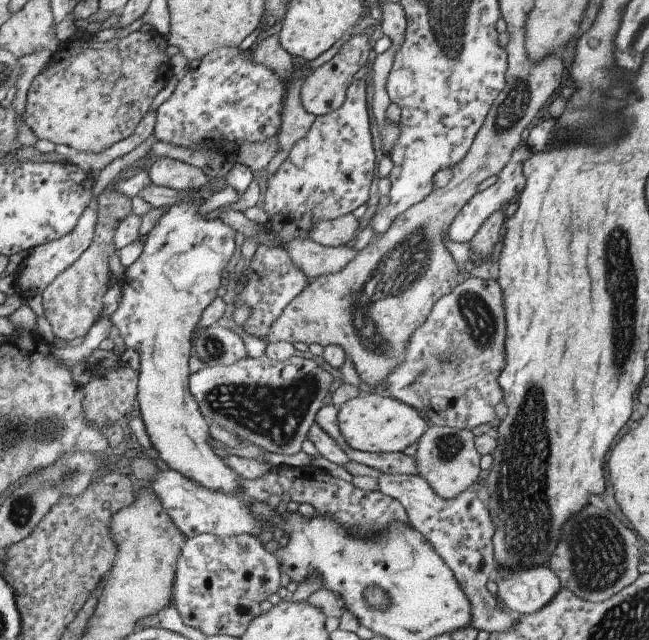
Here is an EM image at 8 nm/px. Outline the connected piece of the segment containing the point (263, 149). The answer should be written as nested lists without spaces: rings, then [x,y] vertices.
[[[278,130],[270,140],[254,142],[254,144],[242,144],[236,155],[233,156],[233,160],[249,167],[252,173],[262,174],[278,150],[280,131]]]

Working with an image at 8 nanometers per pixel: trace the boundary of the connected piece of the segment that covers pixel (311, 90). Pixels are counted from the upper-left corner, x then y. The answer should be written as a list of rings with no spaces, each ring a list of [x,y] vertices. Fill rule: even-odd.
[[[368,30],[359,34],[350,36],[340,50],[328,60],[326,64],[313,70],[312,74],[307,76],[300,90],[300,99],[302,108],[317,117],[318,115],[326,116],[335,112],[346,100],[346,94],[350,84],[355,81],[354,75],[367,63],[372,50],[368,40]]]

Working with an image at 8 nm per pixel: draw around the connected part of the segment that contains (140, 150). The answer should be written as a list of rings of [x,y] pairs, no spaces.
[[[152,135],[146,142],[142,142],[134,150],[125,154],[123,157],[117,158],[108,164],[104,169],[100,170],[96,176],[95,186],[91,189],[94,194],[94,199],[98,198],[100,194],[106,189],[111,182],[113,182],[122,171],[126,168],[132,167],[135,163],[142,160],[152,148],[152,144],[157,142],[158,138]]]

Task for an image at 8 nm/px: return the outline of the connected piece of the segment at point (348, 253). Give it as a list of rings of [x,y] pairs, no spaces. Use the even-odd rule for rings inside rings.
[[[294,238],[284,248],[297,258],[298,266],[302,274],[308,276],[309,283],[320,276],[339,272],[358,254],[352,245],[323,246],[310,238]]]

